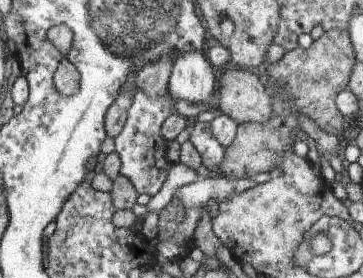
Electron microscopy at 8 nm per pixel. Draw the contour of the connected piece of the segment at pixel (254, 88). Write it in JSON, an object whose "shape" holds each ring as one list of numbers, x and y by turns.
{"shape":[[245,69,227,71,220,79,219,87,219,111,229,115,235,123,265,123,272,114,271,96,269,88,263,85,255,74,245,72]]}

